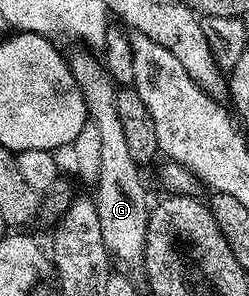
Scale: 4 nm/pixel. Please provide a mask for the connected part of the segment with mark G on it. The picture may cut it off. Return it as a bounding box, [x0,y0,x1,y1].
[70,54,150,260]

